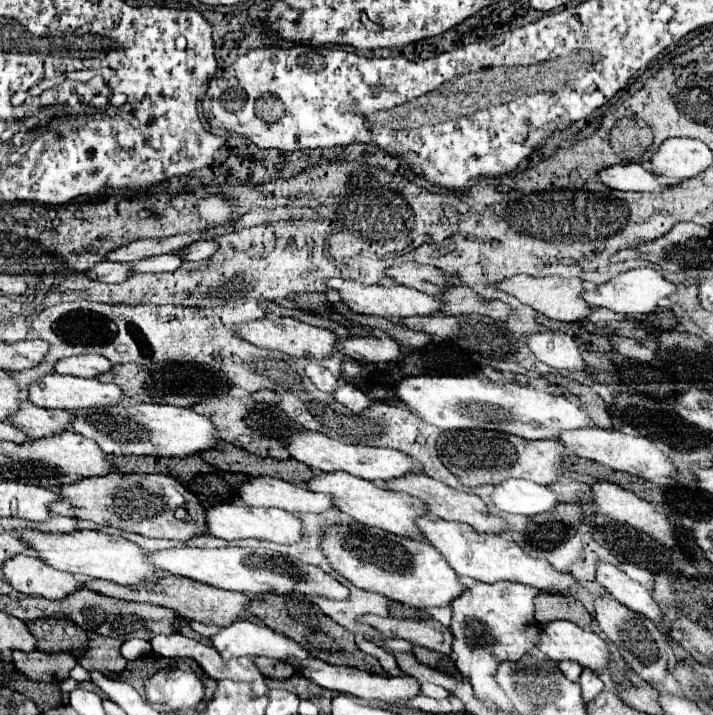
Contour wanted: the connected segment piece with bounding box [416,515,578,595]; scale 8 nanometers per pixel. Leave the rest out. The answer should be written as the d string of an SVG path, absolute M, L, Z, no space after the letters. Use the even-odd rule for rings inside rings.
M428 515L418 517L416 525L420 533L426 537L428 543L432 543L444 559L448 559L448 565L458 573L472 577L476 581L484 583L496 583L496 581L516 581L524 585L538 587L540 591L558 591L570 595L570 589L576 587L576 579L572 579L566 573L556 571L550 563L528 557L516 543L504 541L500 535L492 533L478 533L466 523L454 523L454 521L442 521L442 519L428 519Z

